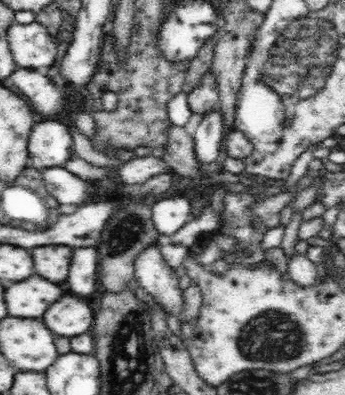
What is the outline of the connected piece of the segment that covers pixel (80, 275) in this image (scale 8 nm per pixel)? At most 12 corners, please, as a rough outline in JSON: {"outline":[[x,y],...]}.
{"outline":[[76,248],[68,288],[78,296],[99,290],[99,254]]}

